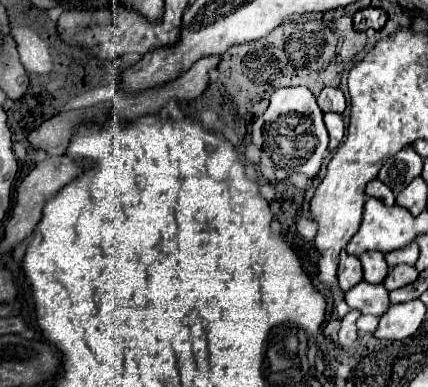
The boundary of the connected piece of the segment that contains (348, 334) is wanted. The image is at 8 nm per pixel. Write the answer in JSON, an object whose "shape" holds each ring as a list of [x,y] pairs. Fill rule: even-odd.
{"shape":[[[350,311],[342,319],[342,327],[338,331],[338,343],[340,347],[350,347],[356,341],[356,319],[360,317],[358,311]]]}

